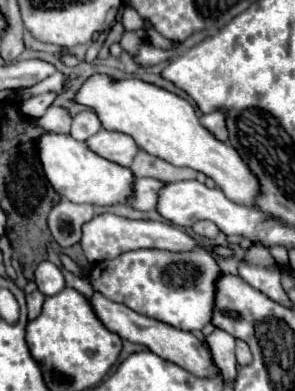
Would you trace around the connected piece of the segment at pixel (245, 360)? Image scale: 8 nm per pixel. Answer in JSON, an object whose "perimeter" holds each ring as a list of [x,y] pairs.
{"perimeter":[[[236,340],[236,358],[238,358],[240,366],[248,366],[252,362],[252,352],[250,352],[248,344],[242,340]]]}

